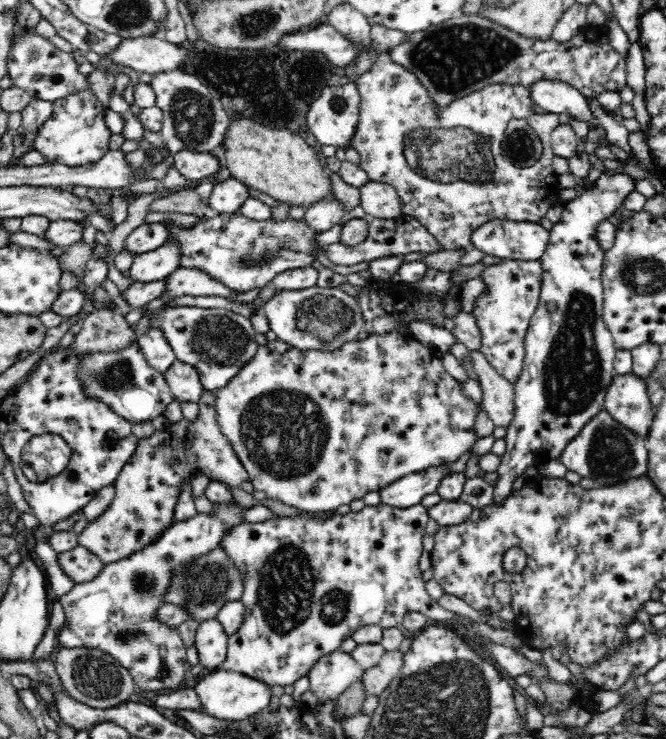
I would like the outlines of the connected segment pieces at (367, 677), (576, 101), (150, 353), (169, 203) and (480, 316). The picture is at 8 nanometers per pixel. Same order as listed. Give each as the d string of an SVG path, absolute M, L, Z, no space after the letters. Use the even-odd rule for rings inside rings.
M399 650L385 651L377 665L363 672L361 681L367 696L380 696L388 688L402 668L403 654Z
M537 80L527 86L533 104L537 104L548 113L569 114L576 119L582 119L591 127L601 126L599 120L592 114L587 103L587 97L573 86L557 80Z
M152 327L143 336L137 338L136 341L148 364L161 373L166 372L177 359L172 347L168 344L168 340L166 340L164 333L160 329Z
M194 188L178 190L167 197L156 198L148 212L174 212L174 214L196 214L204 217L208 203L202 202Z
M503 259L499 264L486 267L480 277L486 288L472 311L482 334L480 352L500 376L514 384L522 372L525 339L539 304L544 269L538 260Z

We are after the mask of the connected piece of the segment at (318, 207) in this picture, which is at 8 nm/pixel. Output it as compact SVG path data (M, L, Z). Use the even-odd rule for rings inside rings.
M332 194L332 198L320 200L316 204L312 204L310 208L306 209L303 220L313 230L319 233L330 230L335 224L342 222L345 210L342 208L342 202Z

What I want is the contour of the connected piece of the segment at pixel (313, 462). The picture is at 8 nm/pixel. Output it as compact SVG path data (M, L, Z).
M388 332L383 334L372 334L364 340L353 340L347 343L344 343L340 348L333 350L332 352L326 352L321 350L302 350L294 348L291 344L282 342L280 340L268 341L266 345L259 346L257 353L246 363L242 365L242 368L238 371L236 376L233 376L226 384L225 388L219 389L215 392L216 396L216 406L215 411L217 412L217 421L222 431L222 434L228 439L228 442L232 445L234 452L238 455L240 462L243 464L243 467L246 469L246 472L249 474L249 480L254 485L256 490L262 490L266 494L267 498L272 500L278 500L282 504L288 504L288 506L294 506L294 508L300 508L303 512L328 512L335 511L338 506L342 504L350 504L353 500L358 500L364 498L364 495L367 492L372 492L372 490L378 491L393 482L396 482L398 479L401 479L403 476L411 475L414 473L419 473L425 471L427 468L442 466L442 464L450 464L451 462L456 462L462 454L466 454L470 448L476 444L476 429L474 429L474 422L476 422L476 414L482 409L480 406L476 406L470 398L466 398L462 392L462 383L454 379L442 365L442 359L440 353L436 350L430 349L424 346L419 340L412 338L407 332Z

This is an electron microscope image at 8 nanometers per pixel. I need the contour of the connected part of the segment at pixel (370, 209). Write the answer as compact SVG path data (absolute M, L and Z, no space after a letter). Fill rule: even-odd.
M370 181L360 188L360 204L366 213L378 219L395 219L402 214L401 200L390 183Z

